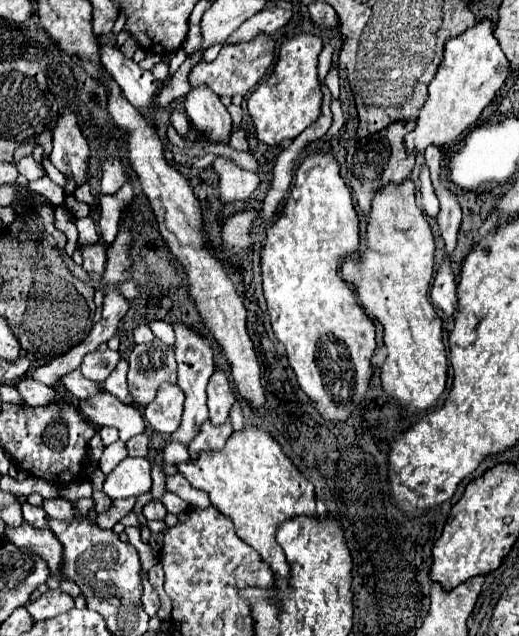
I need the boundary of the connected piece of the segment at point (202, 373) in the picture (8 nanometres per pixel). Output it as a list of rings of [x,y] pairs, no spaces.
[[[175,323],[173,325],[173,331],[175,331],[175,359],[177,359],[177,367],[179,367],[179,373],[177,373],[177,385],[185,391],[185,411],[183,411],[183,423],[179,425],[179,429],[171,435],[173,441],[183,441],[183,443],[191,443],[193,435],[197,435],[197,427],[201,427],[201,423],[207,417],[207,393],[205,393],[205,387],[209,383],[209,375],[213,375],[213,369],[215,369],[215,363],[213,363],[213,347],[211,347],[211,341],[181,325],[181,323]]]

